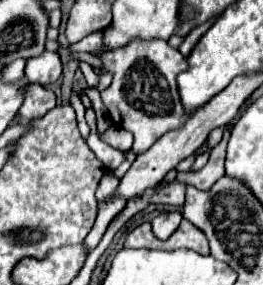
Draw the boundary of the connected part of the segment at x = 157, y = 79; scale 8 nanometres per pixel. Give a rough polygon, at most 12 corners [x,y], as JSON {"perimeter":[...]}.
{"perimeter":[[104,31],[70,45],[112,73],[102,103],[148,151],[190,115],[176,75],[186,59],[164,39],[104,51]]}

